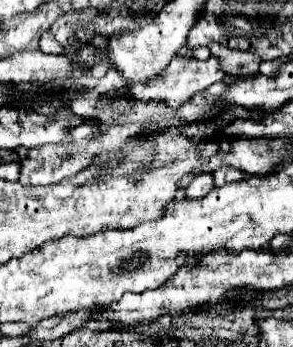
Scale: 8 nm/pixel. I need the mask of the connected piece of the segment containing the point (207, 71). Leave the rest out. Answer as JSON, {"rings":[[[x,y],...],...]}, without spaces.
{"rings":[[[176,56],[168,68],[164,70],[164,76],[160,80],[154,82],[140,82],[140,84],[132,84],[128,88],[128,92],[138,98],[138,100],[164,100],[170,106],[180,106],[184,104],[192,94],[204,90],[206,86],[214,84],[214,82],[222,82],[224,80],[224,70],[220,68],[220,60],[216,56],[210,56],[208,60],[196,60],[196,58],[182,58]]]}

